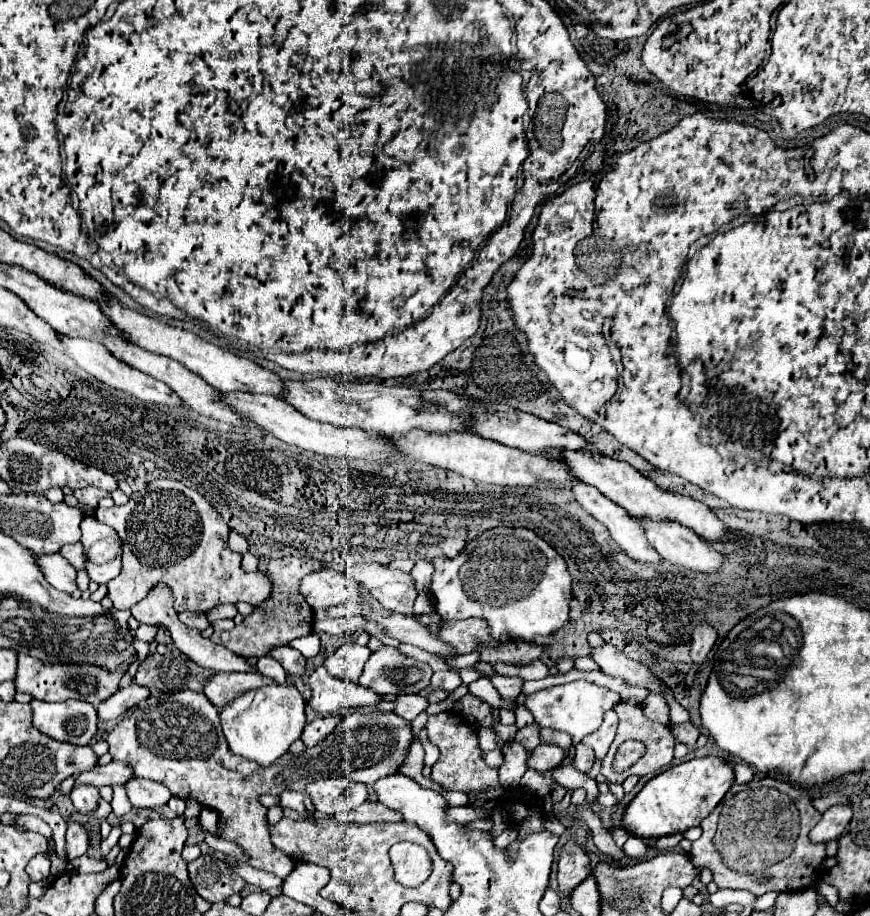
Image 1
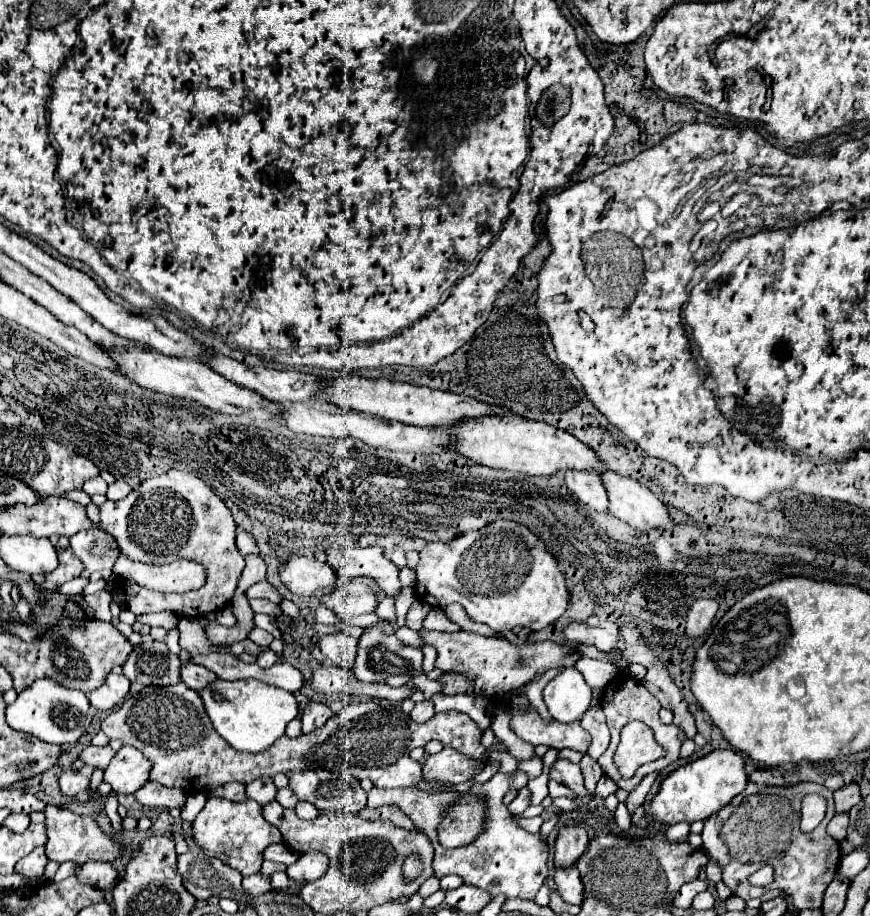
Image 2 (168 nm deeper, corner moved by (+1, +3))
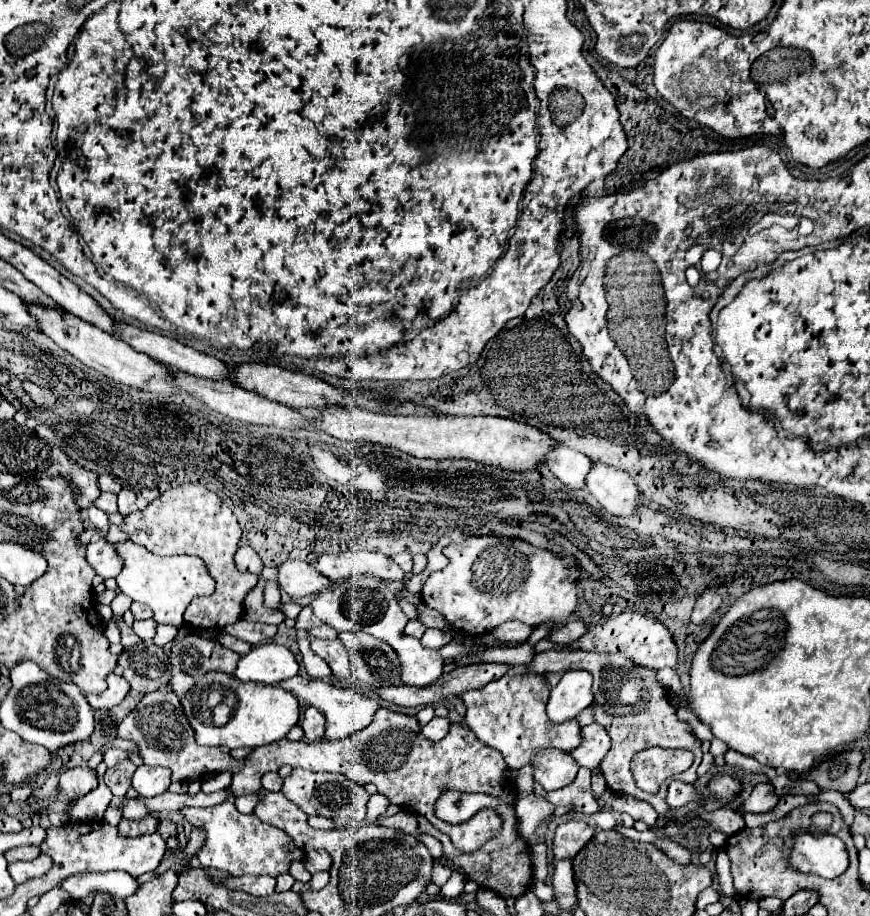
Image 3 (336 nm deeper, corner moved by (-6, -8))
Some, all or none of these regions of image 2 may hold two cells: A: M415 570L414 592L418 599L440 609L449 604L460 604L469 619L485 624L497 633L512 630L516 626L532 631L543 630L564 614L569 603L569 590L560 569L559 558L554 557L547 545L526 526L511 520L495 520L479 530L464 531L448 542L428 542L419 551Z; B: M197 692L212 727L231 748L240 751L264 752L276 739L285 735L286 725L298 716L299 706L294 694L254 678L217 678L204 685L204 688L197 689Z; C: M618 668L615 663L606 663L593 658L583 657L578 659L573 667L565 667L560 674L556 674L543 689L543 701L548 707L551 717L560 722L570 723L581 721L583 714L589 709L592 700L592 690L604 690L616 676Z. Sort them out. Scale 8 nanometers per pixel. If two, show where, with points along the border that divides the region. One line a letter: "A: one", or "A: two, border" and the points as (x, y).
A: one
B: one
C: two, border (573, 667), (583, 678), (592, 689)

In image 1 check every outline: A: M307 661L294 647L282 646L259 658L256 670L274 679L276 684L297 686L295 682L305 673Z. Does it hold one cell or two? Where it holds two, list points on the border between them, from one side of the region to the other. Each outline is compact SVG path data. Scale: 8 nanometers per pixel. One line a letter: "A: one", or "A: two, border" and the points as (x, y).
A: two, border (270, 653), (285, 671), (285, 683)

